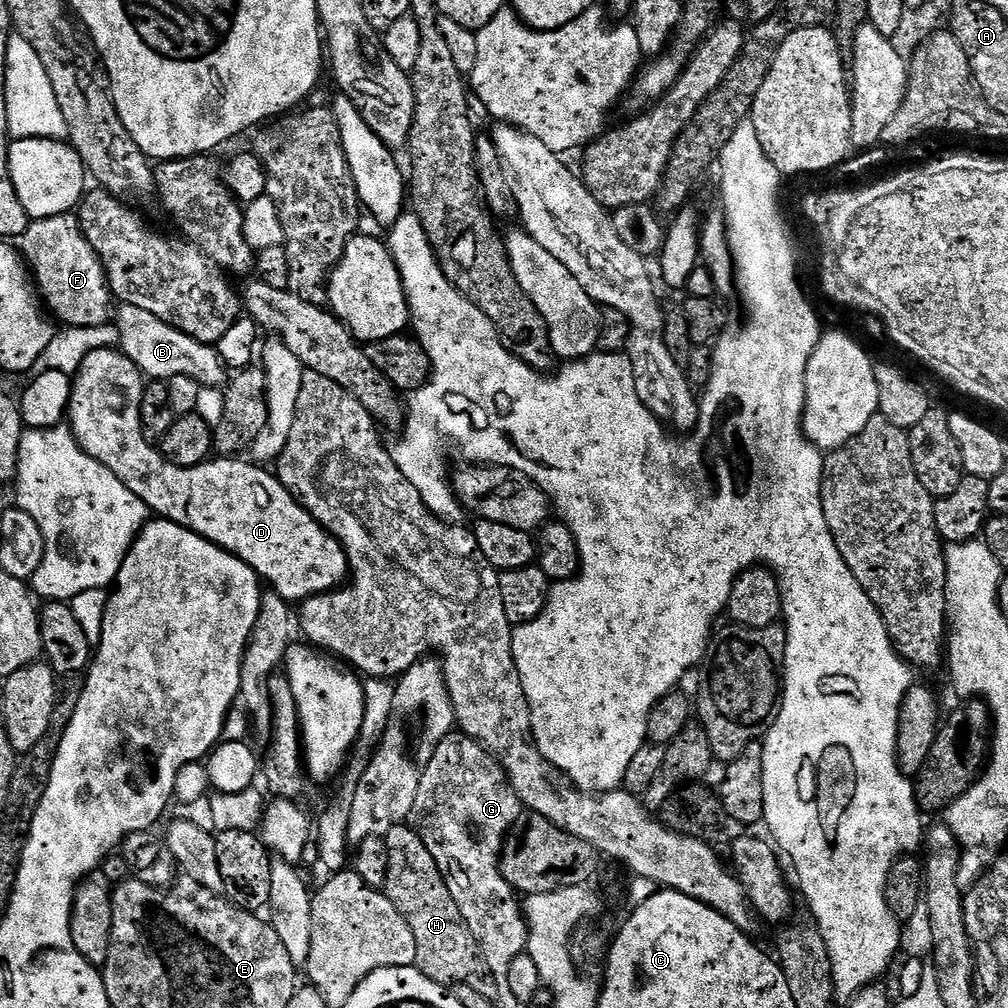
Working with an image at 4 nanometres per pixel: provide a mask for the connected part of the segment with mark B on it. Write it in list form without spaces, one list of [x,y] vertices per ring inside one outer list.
[[[121,303],[114,312],[114,327],[120,335],[119,351],[128,356],[149,381],[167,382],[178,375],[185,375],[205,388],[220,388],[225,383],[226,369],[213,345],[182,334],[182,330],[154,318],[150,310],[138,310],[138,306]]]

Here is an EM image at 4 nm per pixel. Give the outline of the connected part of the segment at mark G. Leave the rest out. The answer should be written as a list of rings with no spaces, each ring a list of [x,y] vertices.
[[[453,730],[446,738],[442,738],[437,748],[432,749],[432,756],[423,765],[416,796],[410,802],[410,824],[422,838],[426,850],[430,850],[430,854],[434,854],[436,860],[447,862],[456,860],[459,856],[464,860],[469,859],[468,868],[449,867],[444,873],[444,881],[454,902],[458,902],[458,910],[462,910],[466,926],[470,926],[470,930],[477,934],[483,932],[524,934],[528,931],[528,922],[524,918],[518,893],[500,873],[500,853],[504,846],[504,838],[511,832],[521,815],[522,805],[506,770],[477,740],[459,730]]]

